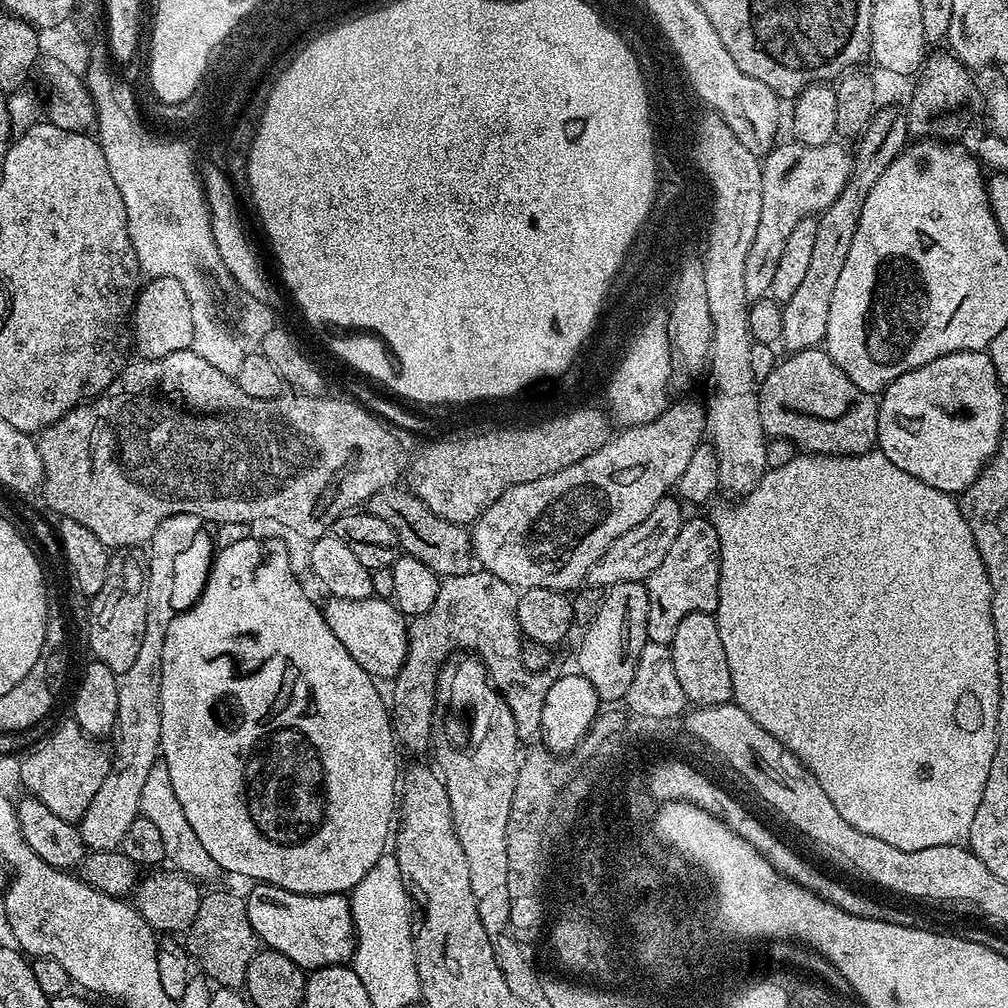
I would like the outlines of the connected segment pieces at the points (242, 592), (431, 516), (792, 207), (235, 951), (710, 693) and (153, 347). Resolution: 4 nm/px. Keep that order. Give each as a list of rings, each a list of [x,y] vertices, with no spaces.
[[[247,538],[234,542],[225,548],[219,549],[215,554],[216,561],[212,564],[212,569],[208,572],[208,581],[204,584],[204,589],[200,592],[200,597],[193,602],[192,608],[177,611],[176,617],[170,622],[166,630],[166,642],[162,645],[162,690],[160,691],[160,709],[162,710],[162,734],[160,735],[160,755],[166,770],[170,770],[170,786],[174,786],[174,794],[178,794],[178,802],[182,802],[182,811],[186,813],[186,818],[190,822],[190,827],[194,829],[194,834],[198,834],[202,846],[218,862],[218,866],[225,873],[233,872],[236,876],[249,876],[252,882],[267,882],[275,888],[285,888],[298,894],[310,894],[311,896],[321,896],[322,894],[348,894],[362,878],[366,878],[366,873],[370,871],[370,866],[378,862],[380,856],[385,855],[387,846],[390,844],[390,833],[394,828],[394,817],[398,812],[398,772],[396,776],[396,748],[398,741],[392,726],[389,705],[380,697],[377,681],[350,654],[346,654],[346,646],[334,638],[334,630],[326,626],[326,618],[323,611],[315,604],[310,597],[304,593],[304,588],[300,585],[300,580],[296,577],[296,572],[292,569],[292,556],[288,553],[287,543],[283,539],[269,538]]]
[[[393,486],[384,488],[368,500],[366,511],[374,518],[382,518],[394,530],[401,549],[407,555],[418,558],[418,562],[430,566],[437,576],[457,576],[473,571],[472,537],[469,529],[463,524],[455,524],[446,518],[438,518],[426,502],[422,502],[407,487]]]
[[[780,142],[763,157],[760,166],[762,214],[758,214],[758,230],[754,230],[754,242],[750,242],[744,267],[744,286],[749,301],[759,300],[771,293],[774,273],[778,270],[778,258],[782,258],[782,250],[786,250],[786,238],[790,238],[794,226],[826,211],[830,202],[842,194],[842,186],[846,186],[852,173],[853,158],[853,153],[849,149],[847,152],[842,145],[840,142],[822,146]]]
[[[208,892],[200,897],[198,914],[194,914],[194,922],[186,933],[186,947],[191,959],[204,967],[204,972],[221,988],[239,989],[246,978],[246,966],[250,966],[250,958],[258,951],[258,941],[254,926],[250,926],[248,905],[243,895],[235,896],[232,892]]]
[[[711,612],[686,614],[674,630],[670,645],[674,658],[674,671],[686,694],[689,705],[697,708],[709,708],[727,704],[732,700],[732,683],[730,682],[730,665],[726,663],[726,650],[722,647],[722,637],[718,635],[718,622]]]
[[[169,276],[149,279],[137,293],[130,324],[133,347],[141,359],[153,360],[191,349],[194,336],[193,306],[182,282]]]

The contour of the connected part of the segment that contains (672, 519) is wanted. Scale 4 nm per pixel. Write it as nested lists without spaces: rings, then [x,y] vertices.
[[[672,496],[659,500],[658,505],[633,530],[626,531],[606,548],[602,558],[598,558],[587,572],[585,583],[589,587],[605,589],[622,582],[645,581],[650,573],[658,568],[660,562],[670,550],[674,537],[686,519],[681,501]]]

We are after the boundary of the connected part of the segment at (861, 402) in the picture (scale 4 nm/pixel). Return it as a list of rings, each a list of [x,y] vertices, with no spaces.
[[[823,347],[807,348],[801,352],[794,352],[785,355],[774,366],[774,370],[770,370],[770,374],[766,374],[764,380],[759,381],[756,389],[756,397],[758,398],[758,418],[762,418],[762,430],[765,437],[773,438],[777,436],[780,440],[789,440],[792,444],[797,444],[799,451],[804,454],[847,454],[850,456],[861,456],[863,452],[871,452],[877,447],[876,431],[878,430],[878,400],[873,393],[864,392],[858,386],[854,386],[854,382],[850,382],[850,378],[846,378],[846,374],[836,365],[834,358],[830,358],[830,354]]]

